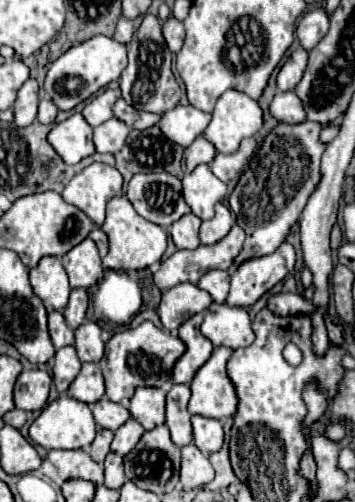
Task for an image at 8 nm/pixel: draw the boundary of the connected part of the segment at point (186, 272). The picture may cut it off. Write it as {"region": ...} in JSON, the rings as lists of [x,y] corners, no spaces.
{"region":[[[234,225],[230,229],[230,233],[220,239],[218,243],[214,245],[200,245],[198,249],[192,249],[192,251],[176,251],[172,257],[168,257],[166,261],[160,263],[160,269],[154,273],[154,285],[160,289],[160,291],[166,291],[178,283],[198,283],[198,279],[206,273],[206,271],[212,271],[212,269],[230,269],[234,257],[240,253],[242,249],[242,243],[244,243],[244,229],[240,229],[238,225]]]}

